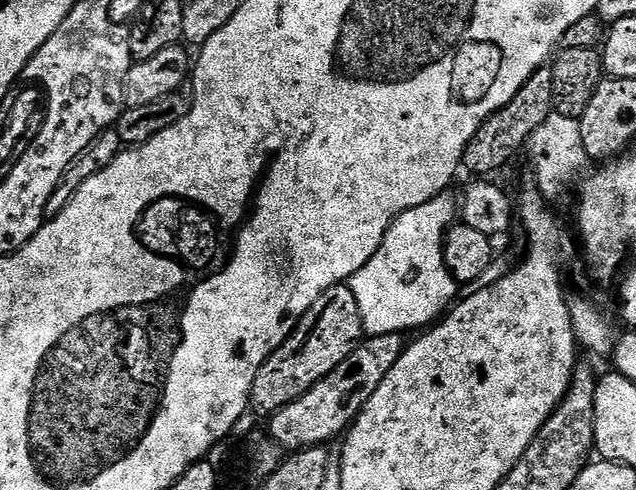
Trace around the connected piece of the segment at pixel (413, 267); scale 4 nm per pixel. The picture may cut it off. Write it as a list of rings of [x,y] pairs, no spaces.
[[[449,193],[437,194],[432,200],[404,212],[388,228],[380,248],[376,248],[376,256],[372,256],[372,260],[368,260],[360,272],[351,276],[348,285],[352,296],[356,296],[356,308],[360,308],[362,328],[367,335],[403,335],[406,330],[421,331],[437,323],[459,297],[460,284],[446,263],[446,231],[455,225],[460,214],[459,203],[455,199],[453,202],[450,197]]]

